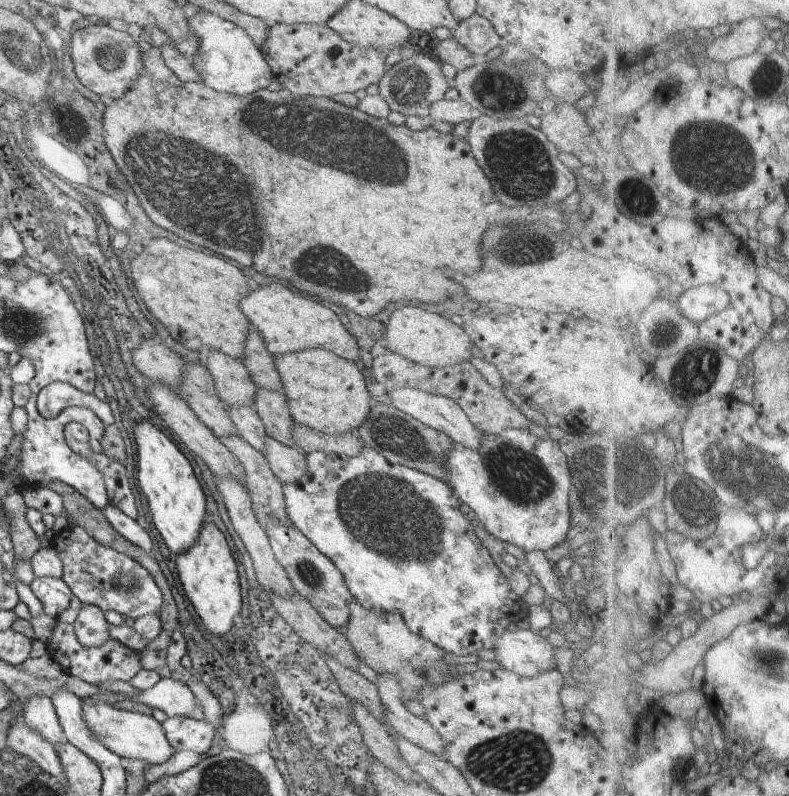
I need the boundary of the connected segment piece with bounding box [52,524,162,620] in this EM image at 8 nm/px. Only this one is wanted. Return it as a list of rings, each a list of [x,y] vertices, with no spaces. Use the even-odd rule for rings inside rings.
[[[76,524],[55,535],[52,545],[63,562],[62,580],[83,604],[94,604],[104,612],[112,610],[132,620],[146,614],[159,614],[162,608],[160,588],[156,586],[152,575],[126,554],[98,544],[95,538],[88,536]]]

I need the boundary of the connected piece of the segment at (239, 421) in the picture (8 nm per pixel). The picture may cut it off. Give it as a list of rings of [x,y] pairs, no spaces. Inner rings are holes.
[[[243,406],[240,408],[228,407],[228,414],[232,424],[236,426],[236,432],[241,439],[244,439],[252,448],[259,453],[266,452],[266,438],[269,436],[254,407]]]

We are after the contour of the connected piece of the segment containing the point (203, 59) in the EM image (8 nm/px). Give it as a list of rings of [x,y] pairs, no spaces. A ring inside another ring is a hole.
[[[210,11],[195,15],[189,13],[190,28],[194,38],[199,42],[194,60],[194,68],[198,70],[201,82],[218,92],[248,96],[252,92],[266,89],[274,79],[274,72],[264,58],[261,48],[252,40],[251,36],[230,20],[222,19]]]

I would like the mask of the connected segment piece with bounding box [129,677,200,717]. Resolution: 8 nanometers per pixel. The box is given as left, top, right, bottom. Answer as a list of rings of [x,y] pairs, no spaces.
[[[172,677],[161,678],[152,688],[138,692],[129,699],[163,710],[168,717],[190,717],[200,704],[187,685]]]

